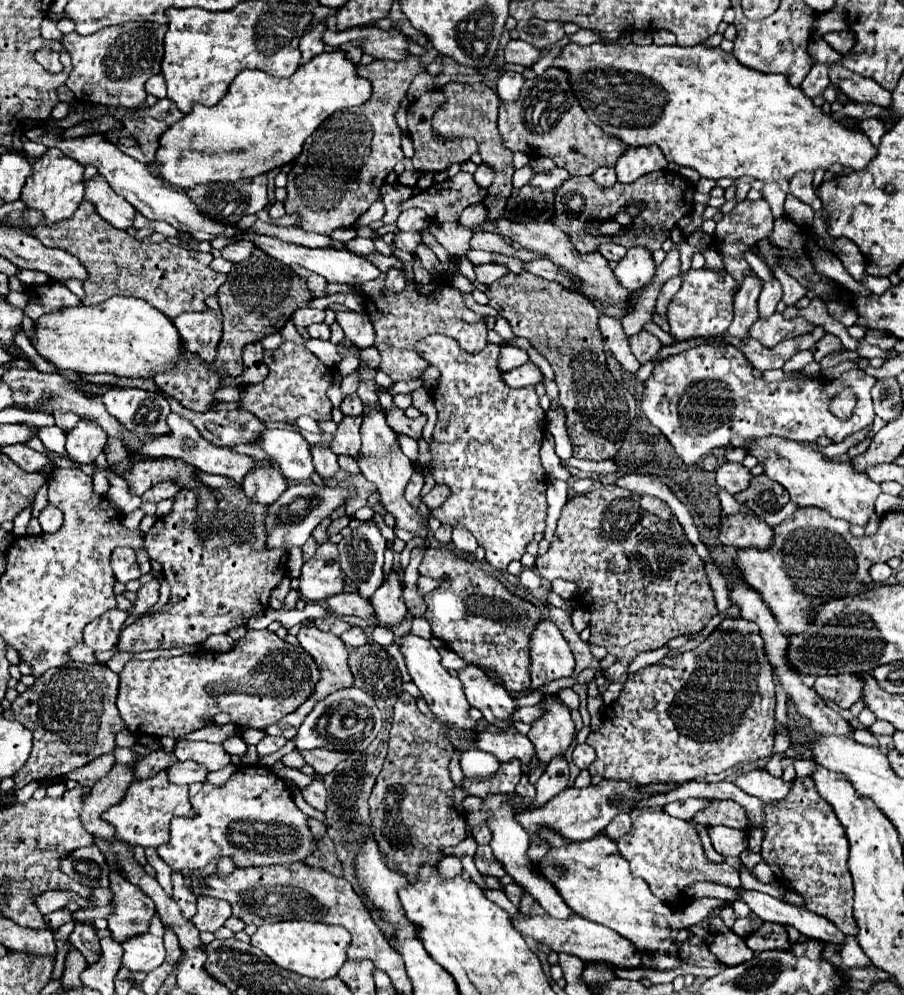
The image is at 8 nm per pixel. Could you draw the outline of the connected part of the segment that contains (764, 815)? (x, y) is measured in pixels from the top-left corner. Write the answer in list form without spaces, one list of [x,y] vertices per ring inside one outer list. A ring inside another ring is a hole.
[[[795,778],[795,784],[791,786],[791,792],[779,800],[779,802],[763,802],[755,800],[753,796],[747,796],[745,792],[739,792],[733,782],[687,782],[681,784],[677,790],[660,794],[647,800],[640,800],[634,809],[643,807],[660,807],[673,801],[685,800],[685,798],[727,798],[743,804],[749,816],[749,824],[757,824],[763,828],[763,846],[761,856],[763,860],[775,868],[779,878],[789,882],[789,890],[795,890],[805,898],[805,908],[825,916],[831,920],[841,932],[847,936],[857,936],[857,924],[853,918],[853,882],[851,872],[847,868],[849,858],[849,842],[845,836],[845,830],[841,828],[841,822],[837,820],[833,808],[819,796],[815,784],[811,778]]]

